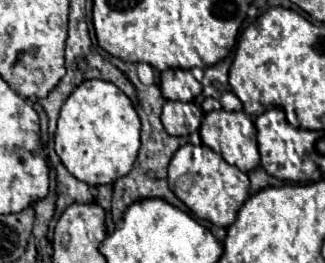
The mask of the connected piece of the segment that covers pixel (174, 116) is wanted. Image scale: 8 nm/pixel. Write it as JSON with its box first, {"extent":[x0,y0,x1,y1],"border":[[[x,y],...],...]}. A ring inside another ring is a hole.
{"extent":[162,101,203,136],"border":[[[166,101],[162,111],[162,125],[172,136],[188,136],[200,128],[203,112],[193,101]]]}

